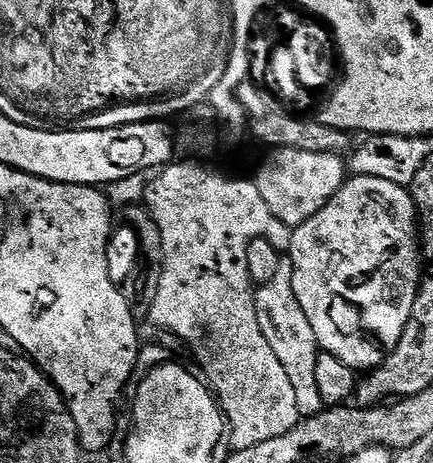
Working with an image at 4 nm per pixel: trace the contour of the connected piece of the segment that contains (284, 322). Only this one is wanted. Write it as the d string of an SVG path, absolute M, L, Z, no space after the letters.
M283 265L276 273L276 277L272 277L272 281L261 284L257 288L256 294L261 310L272 328L272 342L276 355L280 357L296 389L299 412L306 417L317 415L324 407L322 394L316 385L316 361L320 354L320 344L316 329L306 311L299 288L296 286L296 276L293 270Z

